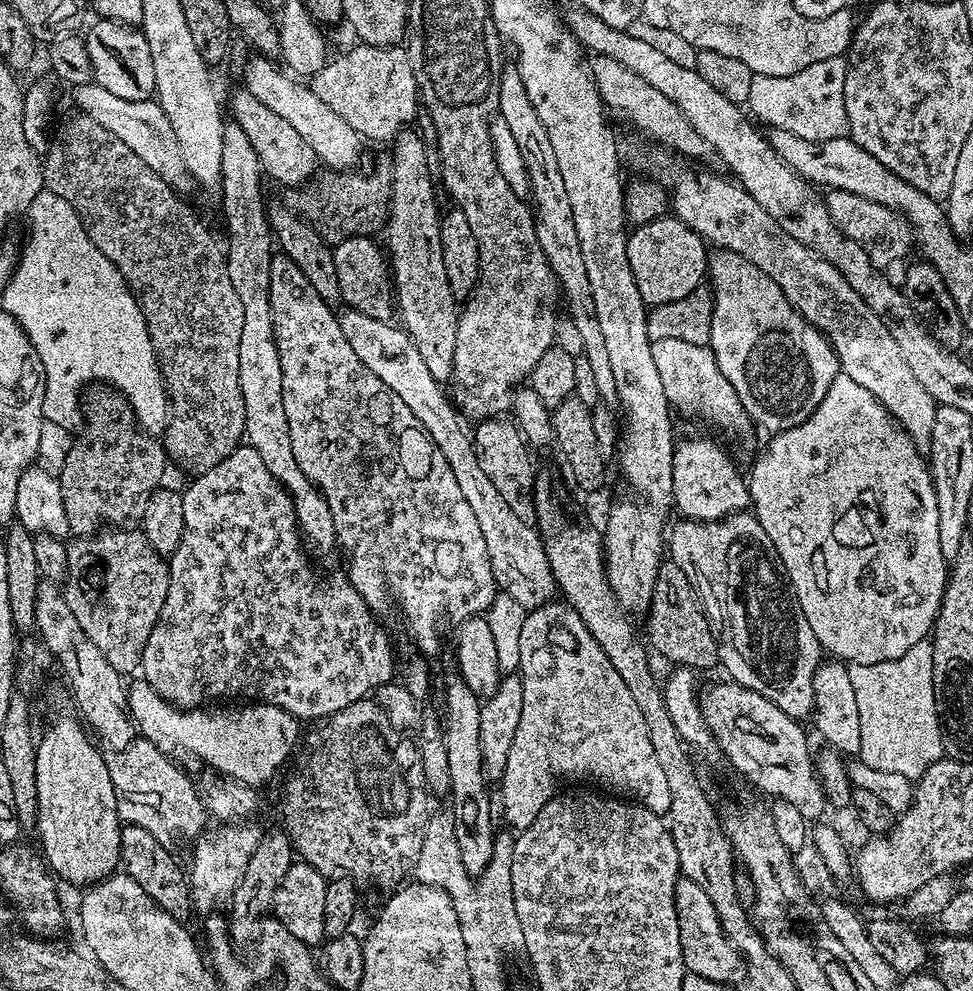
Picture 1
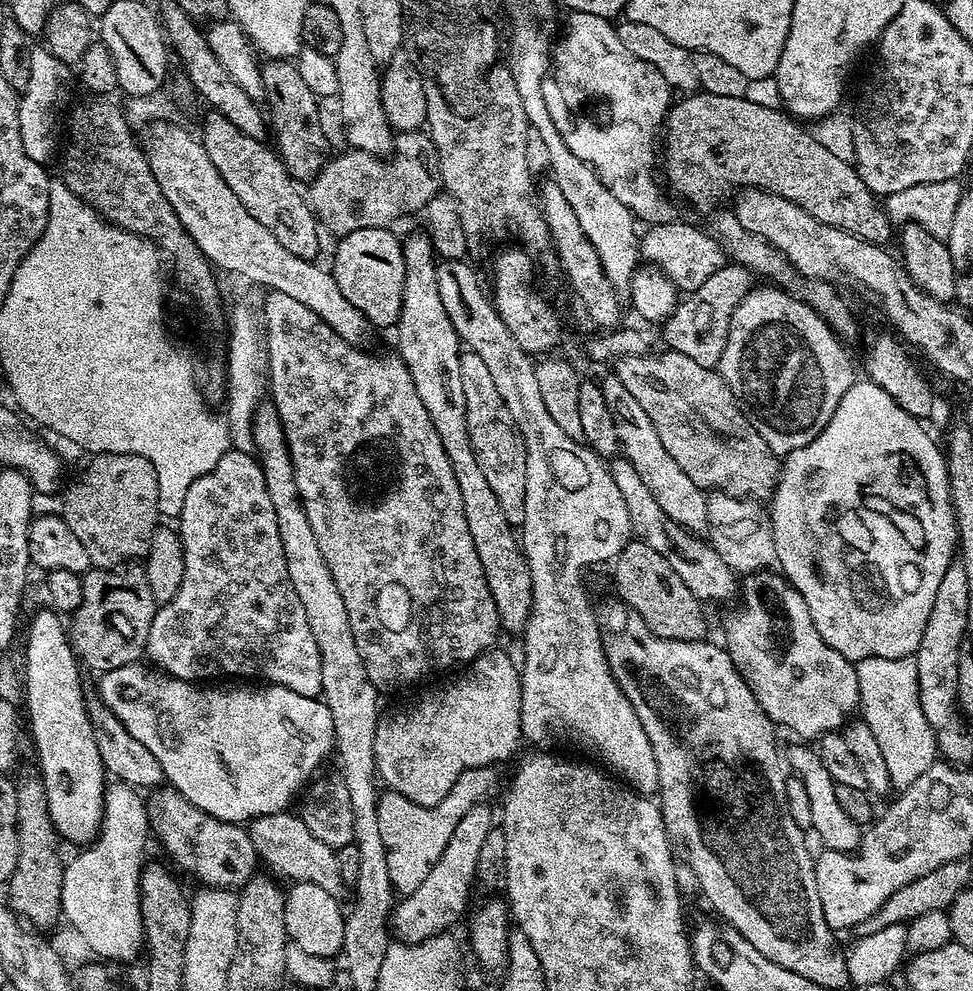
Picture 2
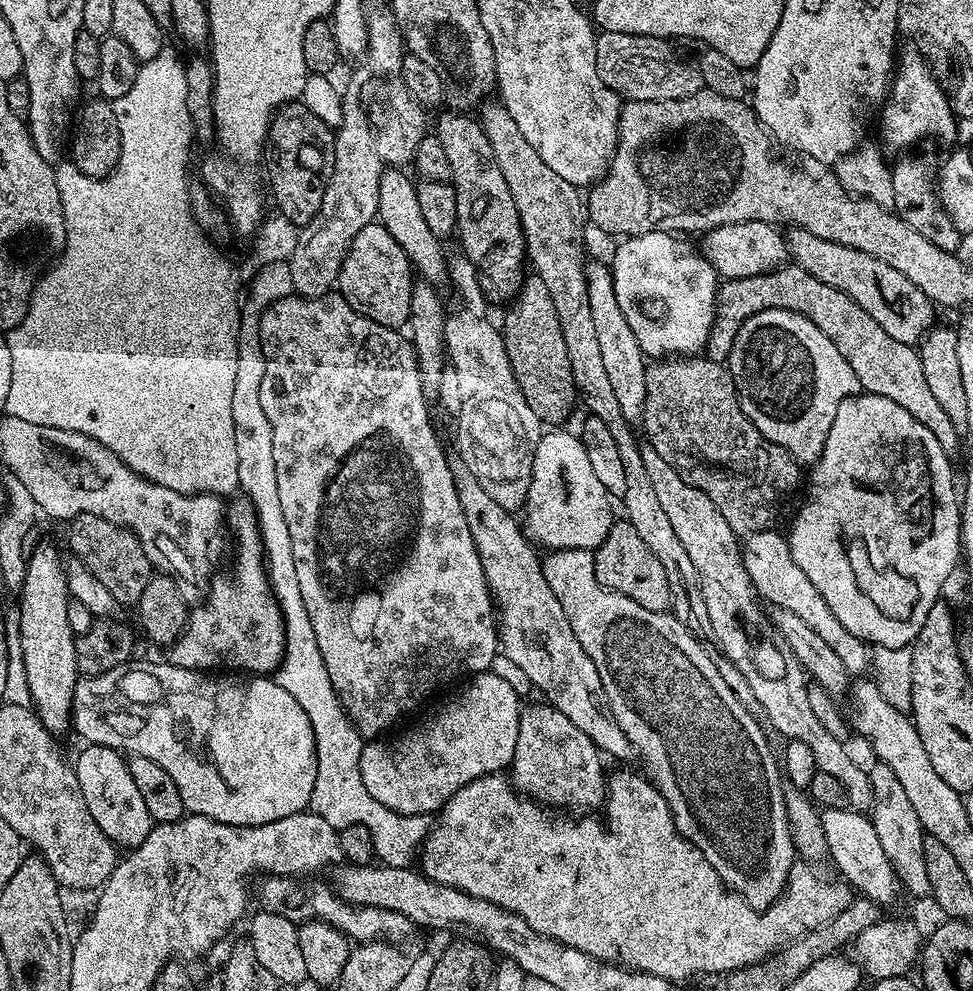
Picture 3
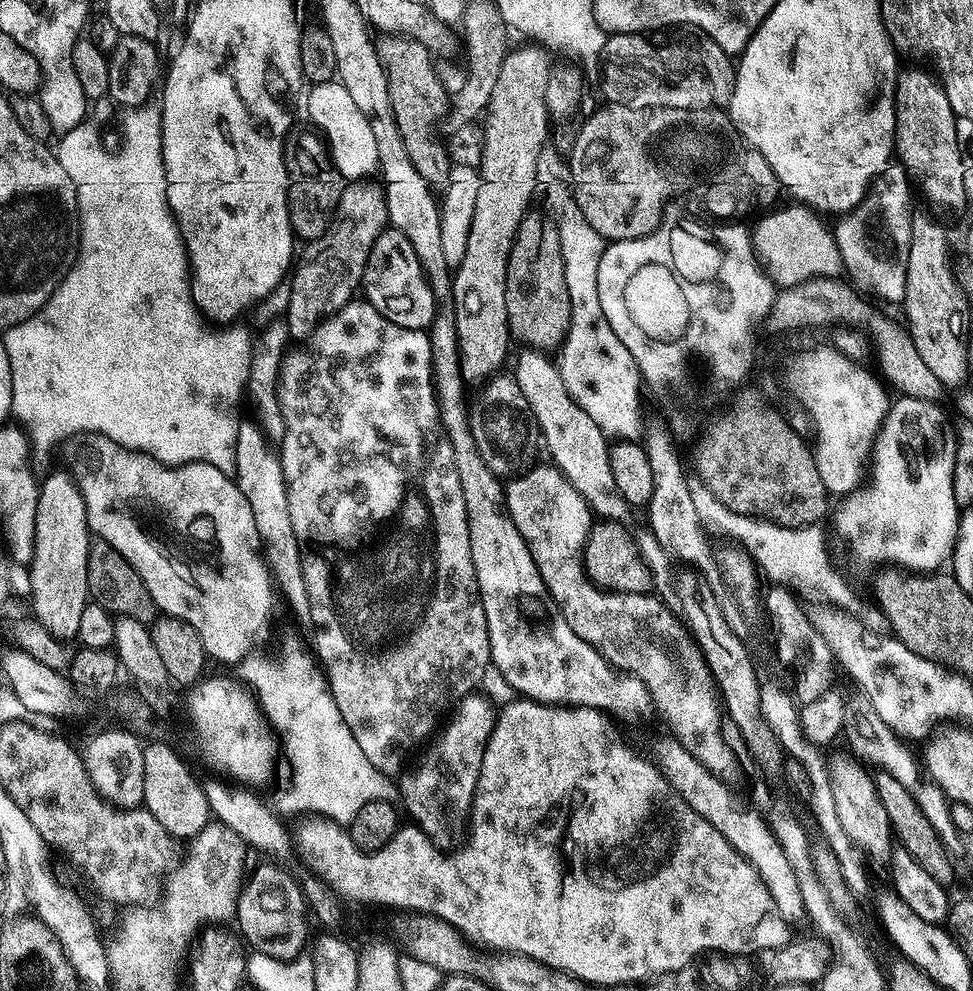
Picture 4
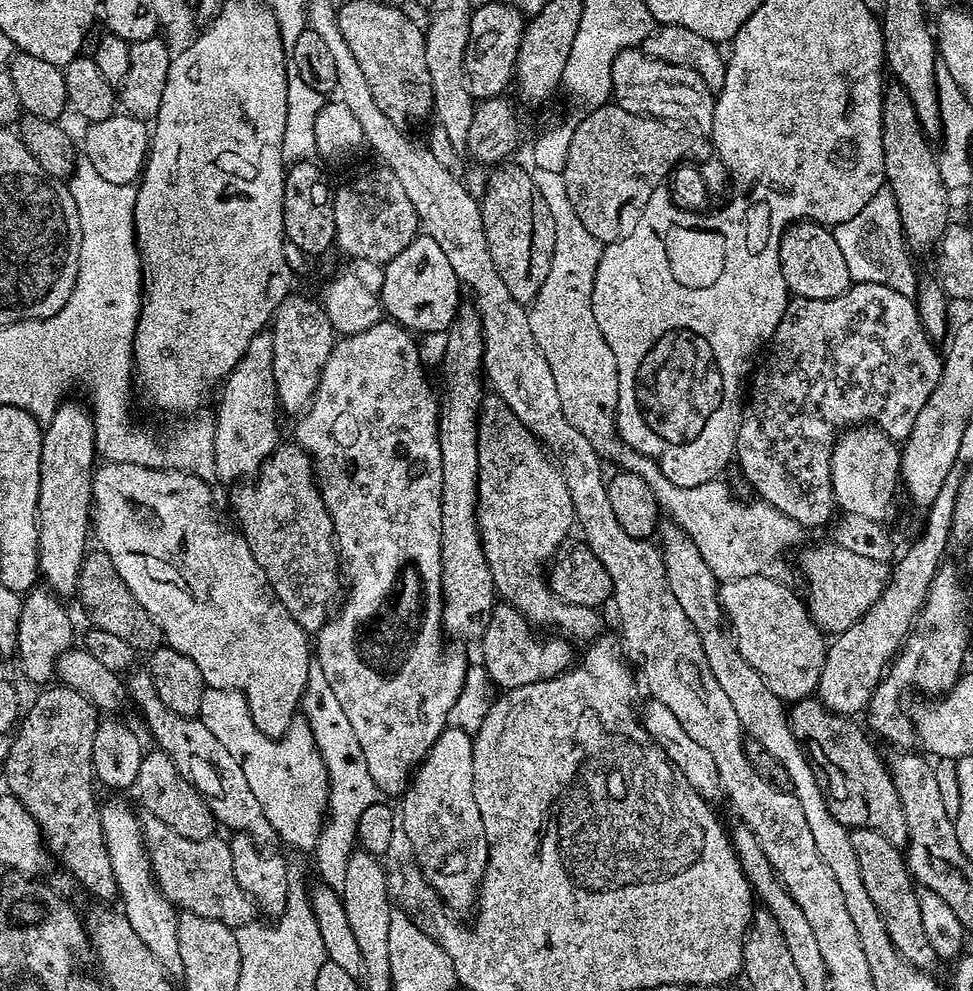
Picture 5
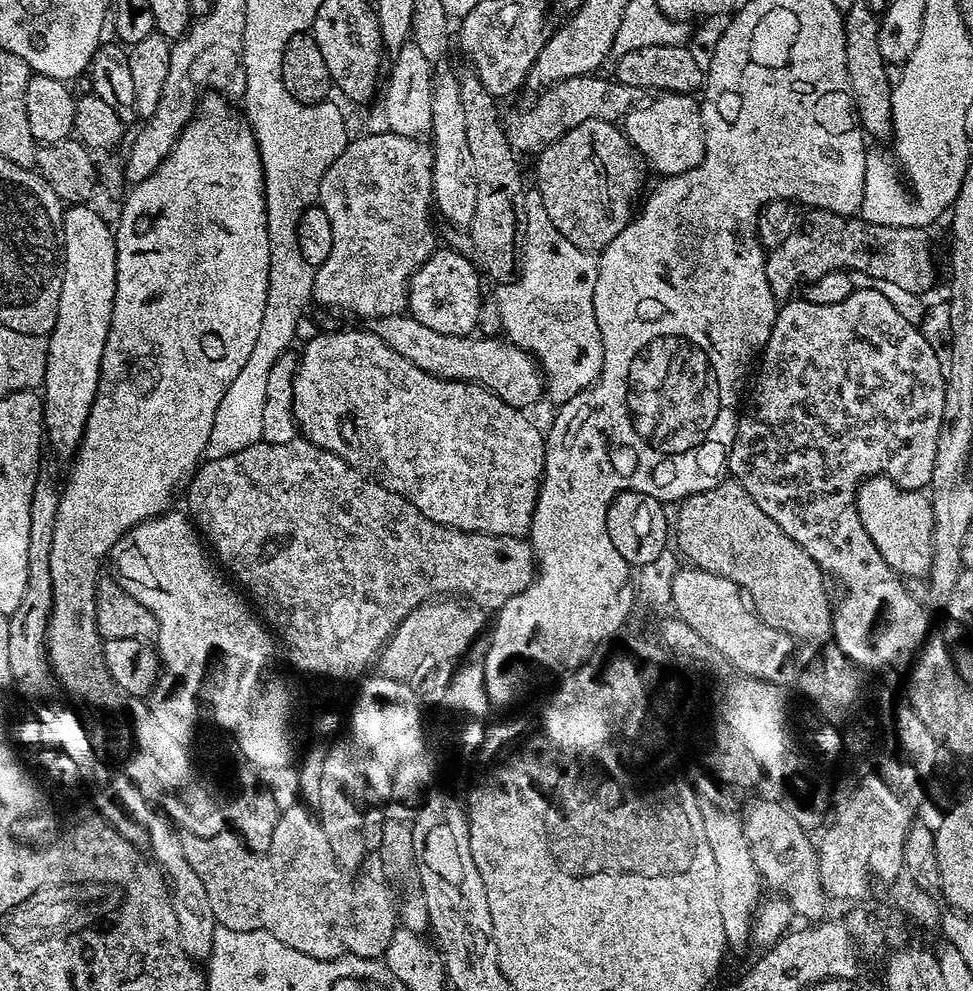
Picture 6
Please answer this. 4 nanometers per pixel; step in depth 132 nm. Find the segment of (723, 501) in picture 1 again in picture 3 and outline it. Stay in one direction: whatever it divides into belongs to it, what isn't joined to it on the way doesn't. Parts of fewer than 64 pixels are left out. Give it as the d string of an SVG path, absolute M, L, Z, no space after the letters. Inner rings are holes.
M779 531L754 532L743 541L742 551L744 554L744 565L746 574L750 574L752 585L757 593L768 604L783 606L786 610L798 614L802 622L820 635L820 637L830 645L830 650L842 658L842 666L852 664L852 674L856 674L856 664L869 664L872 662L872 654L869 645L858 637L850 634L838 618L834 618L834 610L826 606L826 598L818 594L814 587L814 582L806 578L806 573L794 562L790 554L790 546L783 535L779 536Z

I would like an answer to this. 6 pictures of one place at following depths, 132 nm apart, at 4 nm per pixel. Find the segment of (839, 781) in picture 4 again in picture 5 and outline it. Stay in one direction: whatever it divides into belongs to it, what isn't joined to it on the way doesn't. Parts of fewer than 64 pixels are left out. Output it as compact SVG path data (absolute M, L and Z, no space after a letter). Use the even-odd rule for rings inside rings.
M854 828L851 829L852 845L854 854L858 854L858 866L862 870L862 880L866 882L866 890L870 893L870 898L874 898L874 906L878 906L882 918L886 922L886 930L890 934L890 942L899 950L905 960L917 966L926 966L933 955L932 947L928 944L926 930L922 930L922 914L918 911L918 900L916 898L917 889L914 885L914 876L908 870L908 861L905 853L890 842L878 830L872 828Z

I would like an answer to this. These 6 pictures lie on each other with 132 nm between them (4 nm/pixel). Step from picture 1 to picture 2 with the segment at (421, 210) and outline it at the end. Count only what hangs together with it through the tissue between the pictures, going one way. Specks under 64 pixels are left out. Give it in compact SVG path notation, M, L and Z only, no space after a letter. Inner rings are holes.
M424 234L405 239L403 246L404 289L402 310L394 325L395 351L402 358L406 370L410 370L414 390L418 390L422 406L426 406L426 414L430 414L434 430L438 430L442 450L446 450L446 458L450 458L450 470L454 470L454 478L458 478L458 494L462 494L466 526L470 526L470 538L474 538L474 550L478 550L488 589L498 610L501 629L505 633L520 634L528 625L532 613L530 570L517 533L512 533L509 513L501 504L496 489L486 482L482 466L478 466L476 452L470 446L470 430L466 426L466 390L462 390L460 369L462 345L438 295L438 257Z

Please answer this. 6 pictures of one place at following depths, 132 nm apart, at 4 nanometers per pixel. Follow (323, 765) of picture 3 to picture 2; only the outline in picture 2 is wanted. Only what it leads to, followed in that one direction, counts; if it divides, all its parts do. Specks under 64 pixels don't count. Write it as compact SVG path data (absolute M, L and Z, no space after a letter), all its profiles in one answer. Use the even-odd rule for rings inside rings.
M491 765L463 771L447 796L430 807L418 806L397 792L386 790L379 795L376 809L378 826L386 850L386 864L392 887L399 895L405 896L418 890L429 876L432 866L449 844L450 835L458 826L458 819L468 813L473 804L490 799L499 792L500 778L496 771Z

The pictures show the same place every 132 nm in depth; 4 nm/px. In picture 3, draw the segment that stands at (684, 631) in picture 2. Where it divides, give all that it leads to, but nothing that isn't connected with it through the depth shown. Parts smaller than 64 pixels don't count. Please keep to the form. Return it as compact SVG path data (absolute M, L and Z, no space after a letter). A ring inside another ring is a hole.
M620 518L613 523L610 534L595 549L594 555L596 577L602 587L638 602L638 606L646 606L646 610L668 612L671 609L674 591L670 588L669 576L662 562L654 558L654 550L650 550L650 546L642 542L638 530L634 530L634 526L627 519Z

